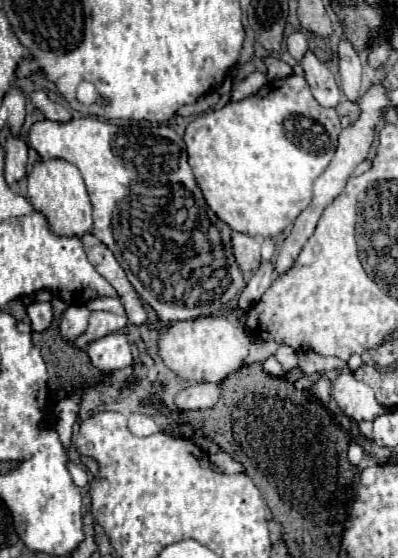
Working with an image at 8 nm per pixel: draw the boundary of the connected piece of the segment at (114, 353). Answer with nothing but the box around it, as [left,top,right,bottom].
[88,333,132,373]

